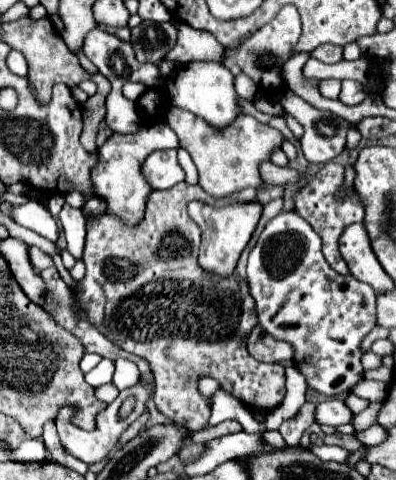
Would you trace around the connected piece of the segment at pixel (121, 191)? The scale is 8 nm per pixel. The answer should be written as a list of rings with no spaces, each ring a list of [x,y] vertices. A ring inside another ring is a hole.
[[[158,116],[150,124],[144,124],[140,130],[132,134],[112,134],[100,148],[98,148],[98,162],[90,170],[92,192],[86,196],[96,196],[106,200],[106,214],[120,218],[126,226],[136,226],[144,218],[146,202],[152,192],[151,186],[142,178],[142,162],[154,150],[164,148],[178,148],[178,138],[168,126],[164,116]]]

